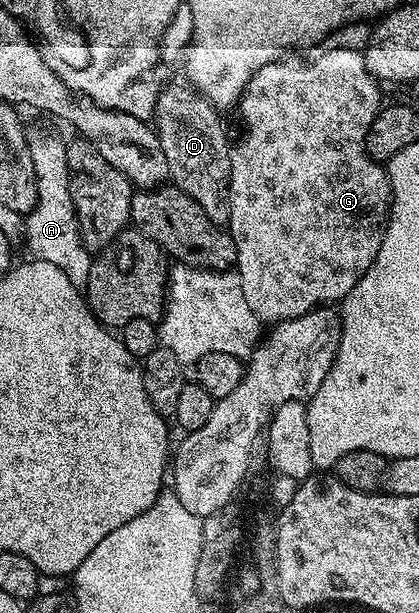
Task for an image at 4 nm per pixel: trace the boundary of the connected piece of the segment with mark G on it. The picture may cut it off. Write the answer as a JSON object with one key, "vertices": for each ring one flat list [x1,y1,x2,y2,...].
{"vertices":[[333,49,318,52,318,54,314,61,282,59,267,63,267,67,259,67,259,71,255,71,255,75,245,84,245,89,241,92,239,110,241,109,241,121,245,124,245,134,242,135,241,142,238,145,236,142,229,151,231,171,229,172,227,231,233,236,235,243,237,252,235,272,241,279,241,290,247,299,247,307,251,307,251,311,262,323,295,319,318,307,344,301,351,287,355,287,355,283,363,279,367,267,375,263,385,234,385,223,389,220,391,194,388,172,378,162,371,160,365,150,367,131,383,108,381,93,377,90,378,82,367,71,364,52]]}

